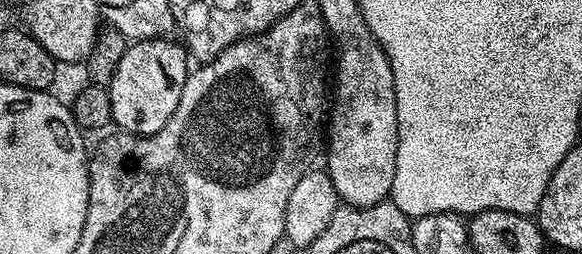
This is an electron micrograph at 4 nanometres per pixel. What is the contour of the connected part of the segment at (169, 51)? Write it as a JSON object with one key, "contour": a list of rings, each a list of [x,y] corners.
{"contour":[[[169,37],[132,42],[123,59],[119,59],[119,67],[107,87],[111,95],[113,125],[136,137],[150,137],[162,129],[167,119],[171,119],[175,107],[179,107],[179,95],[183,95],[190,72],[191,61],[184,44],[177,42],[176,45]]]}

